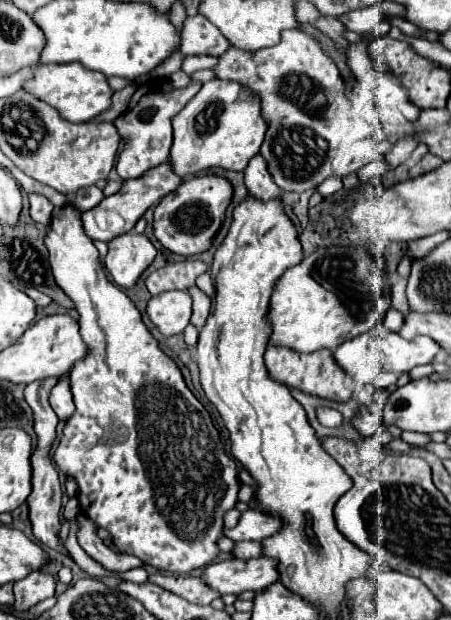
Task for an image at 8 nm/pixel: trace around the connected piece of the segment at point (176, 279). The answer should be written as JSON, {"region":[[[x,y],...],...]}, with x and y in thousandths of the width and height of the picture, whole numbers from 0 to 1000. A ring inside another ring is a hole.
{"region":[[[410,418],[410,421],[379,424],[379,427],[366,427],[348,437],[339,437],[326,447],[322,460],[335,476],[348,476],[348,473],[361,473],[375,466],[415,466],[419,460],[432,460],[432,447],[459,434],[463,431],[450,421]]]}

